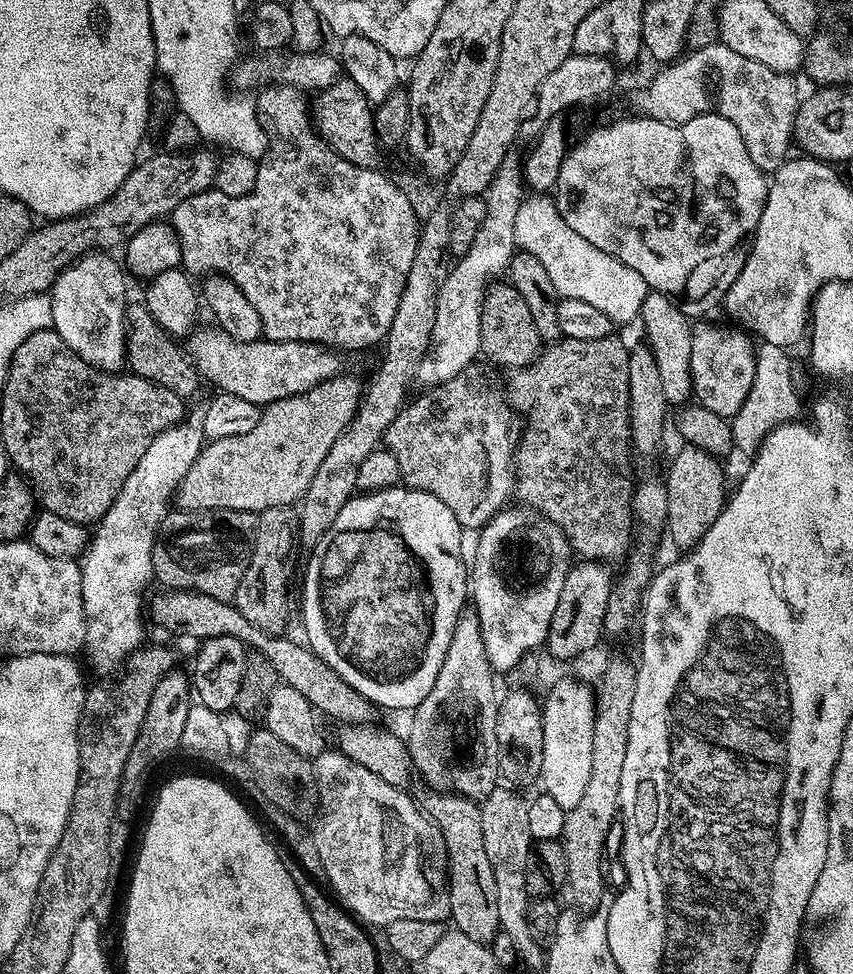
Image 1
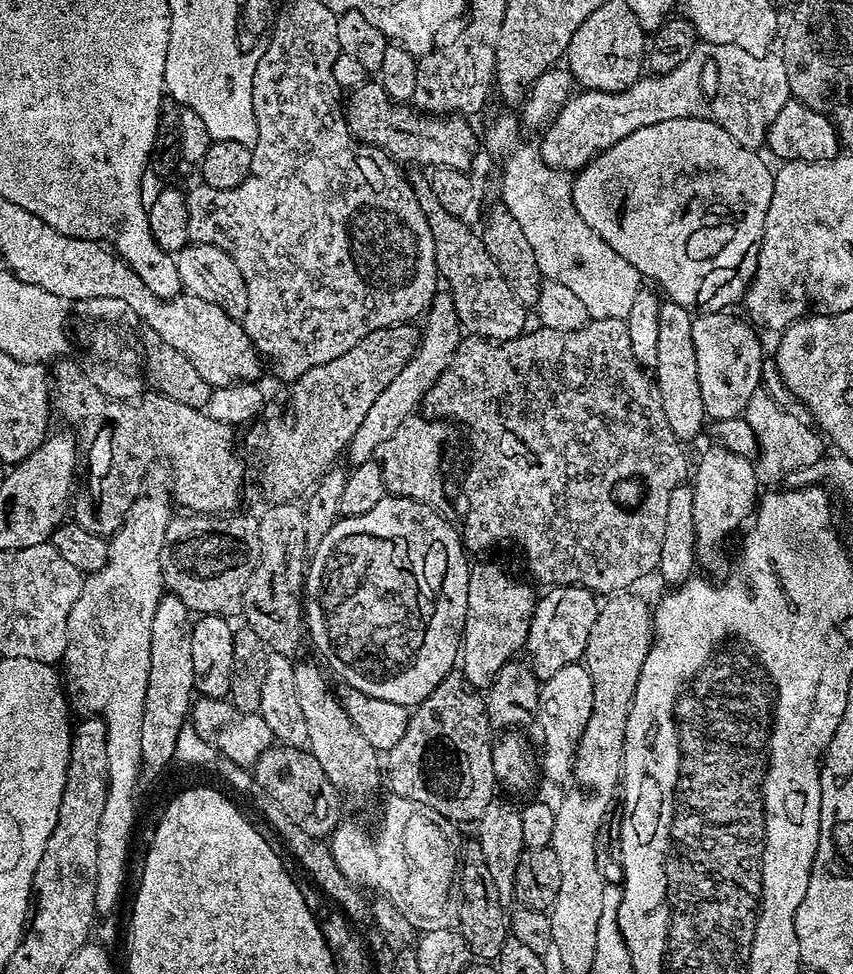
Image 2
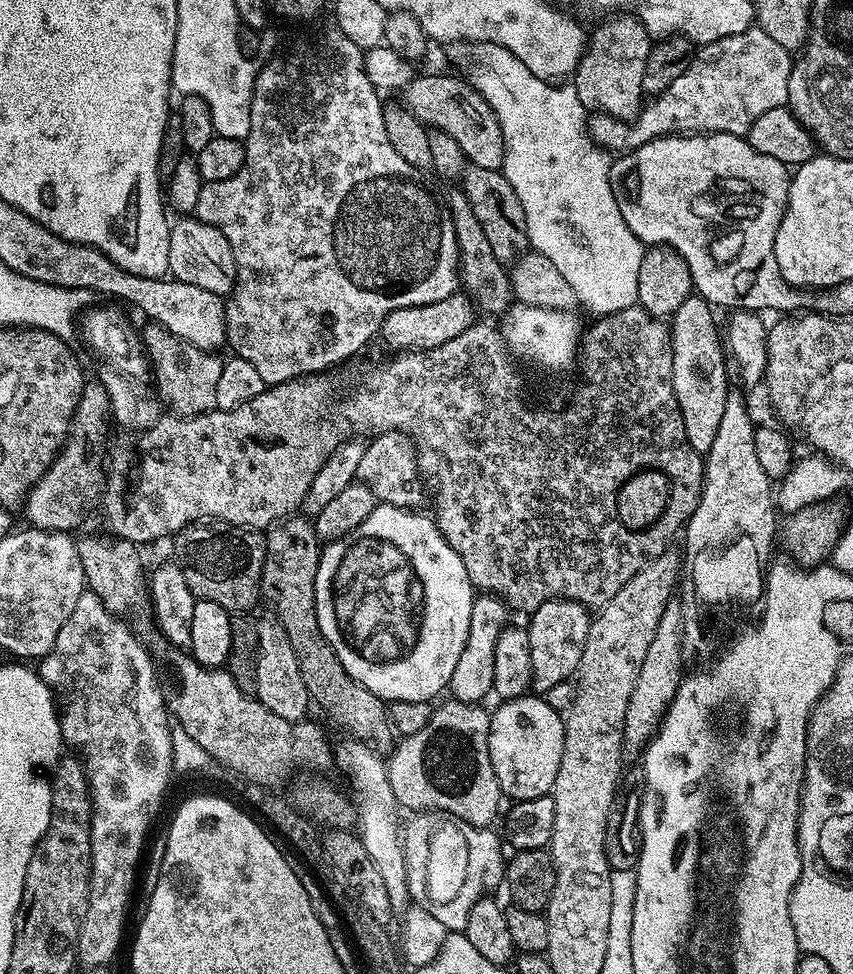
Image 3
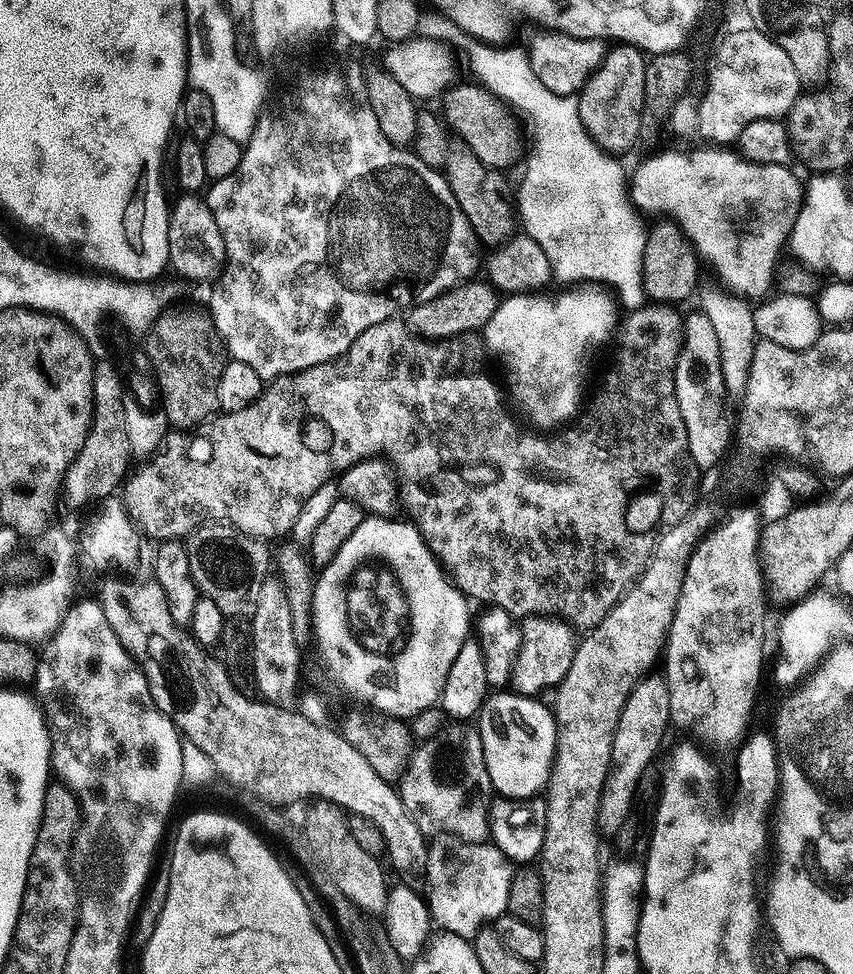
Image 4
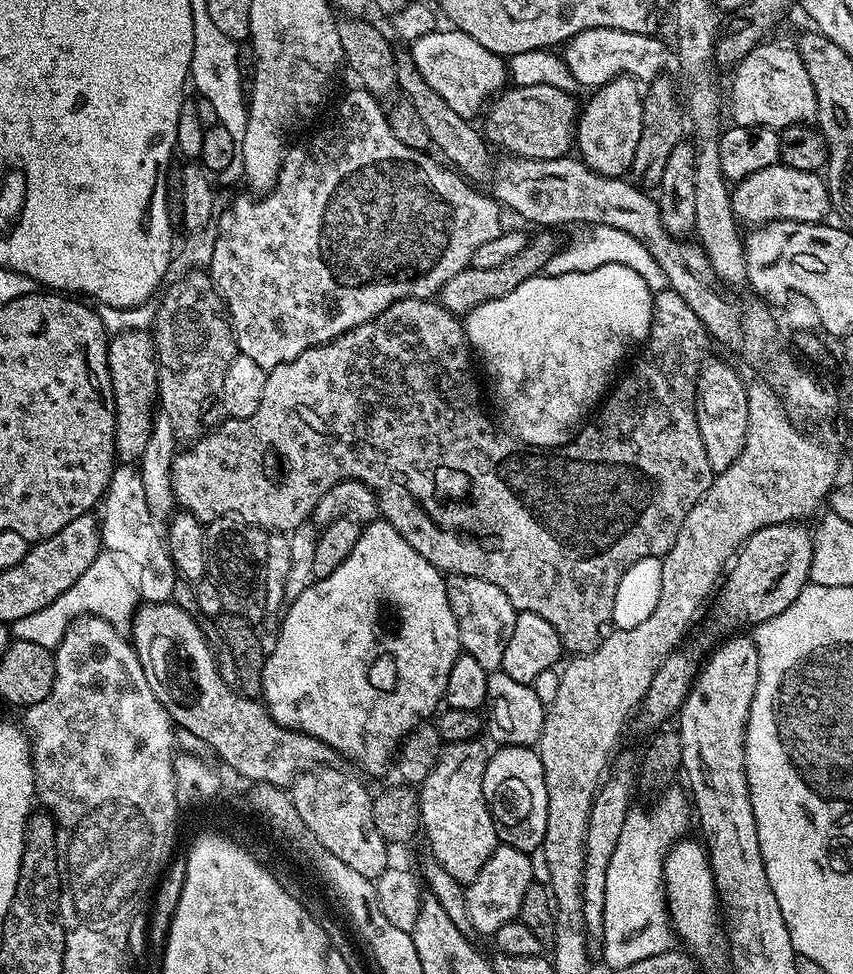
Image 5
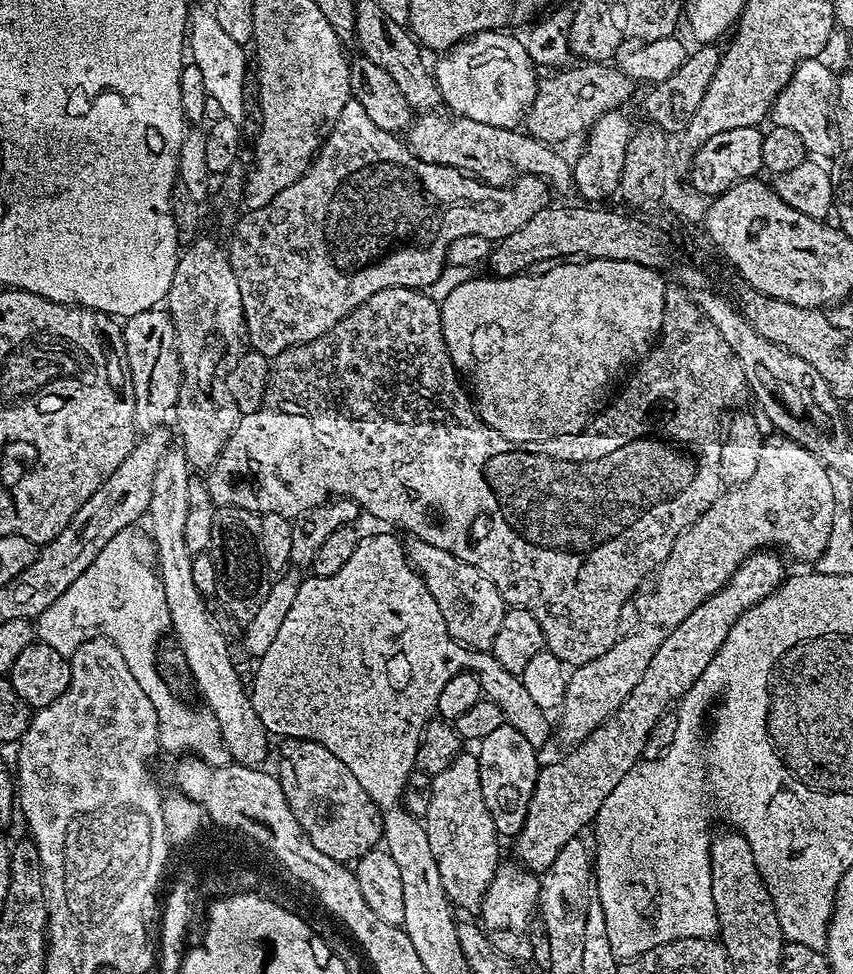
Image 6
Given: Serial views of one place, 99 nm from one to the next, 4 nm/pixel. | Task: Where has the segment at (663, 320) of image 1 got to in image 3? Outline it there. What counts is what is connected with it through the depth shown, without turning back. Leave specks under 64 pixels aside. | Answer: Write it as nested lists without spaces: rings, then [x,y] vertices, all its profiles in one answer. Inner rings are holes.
[[[693,294],[682,302],[682,306],[678,306],[670,318],[674,398],[678,400],[686,438],[692,449],[701,454],[707,454],[710,446],[714,446],[714,434],[718,434],[718,426],[722,423],[730,388],[724,374],[726,356],[712,312],[713,305],[707,304],[698,294]]]

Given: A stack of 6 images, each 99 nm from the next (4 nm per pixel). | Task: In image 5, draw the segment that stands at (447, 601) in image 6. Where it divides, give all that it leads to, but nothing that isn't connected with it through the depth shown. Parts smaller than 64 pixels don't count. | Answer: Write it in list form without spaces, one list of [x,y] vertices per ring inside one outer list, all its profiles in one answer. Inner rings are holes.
[[[449,575],[446,580],[450,610],[454,610],[454,622],[458,622],[458,638],[460,647],[467,655],[474,657],[482,666],[482,670],[499,672],[502,666],[502,654],[506,654],[506,642],[510,642],[510,634],[514,634],[514,622],[517,610],[494,586],[494,582],[486,582],[473,576]]]

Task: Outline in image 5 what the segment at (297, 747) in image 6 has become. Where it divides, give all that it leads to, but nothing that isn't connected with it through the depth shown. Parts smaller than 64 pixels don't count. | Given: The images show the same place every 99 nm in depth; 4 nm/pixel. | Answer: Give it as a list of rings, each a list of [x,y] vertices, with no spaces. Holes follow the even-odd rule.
[[[336,766],[313,768],[296,777],[290,785],[290,795],[302,822],[339,861],[346,862],[351,869],[373,881],[389,867],[389,845],[374,826],[373,797],[370,792],[368,796],[367,790],[354,777],[339,772]]]

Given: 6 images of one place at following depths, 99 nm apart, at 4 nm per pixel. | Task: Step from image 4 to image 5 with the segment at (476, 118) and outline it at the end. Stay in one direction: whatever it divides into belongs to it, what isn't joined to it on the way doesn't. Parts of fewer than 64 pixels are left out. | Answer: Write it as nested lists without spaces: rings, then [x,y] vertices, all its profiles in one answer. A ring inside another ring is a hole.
[[[553,84],[505,87],[483,113],[483,135],[495,147],[497,144],[505,148],[505,153],[527,160],[553,160],[569,155],[574,144],[578,100],[576,104],[575,98],[568,91],[567,87],[559,88]]]

